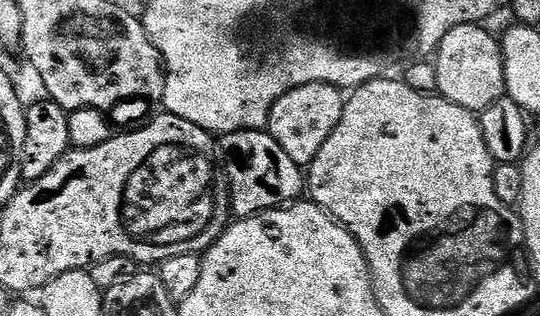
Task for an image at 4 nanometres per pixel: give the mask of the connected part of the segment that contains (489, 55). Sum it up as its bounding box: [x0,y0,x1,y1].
[433,24,506,115]

